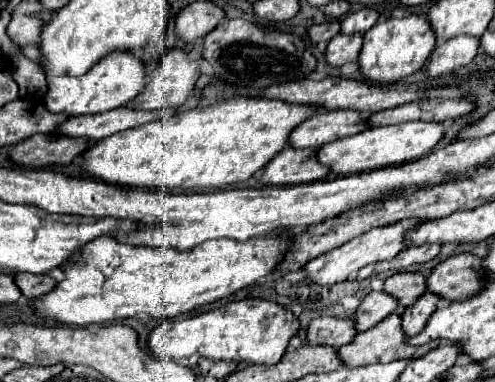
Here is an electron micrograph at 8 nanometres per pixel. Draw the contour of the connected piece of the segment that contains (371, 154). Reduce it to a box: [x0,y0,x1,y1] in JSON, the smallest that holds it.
[317,121,445,175]

